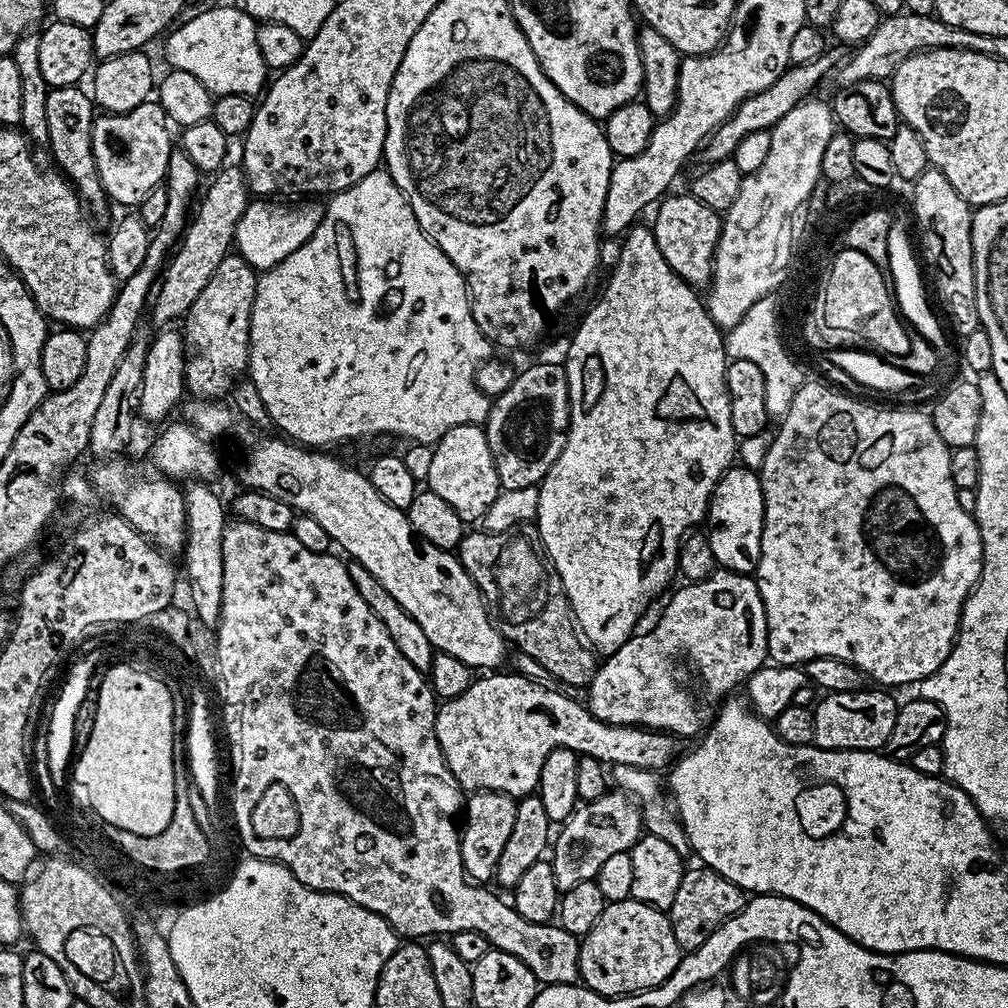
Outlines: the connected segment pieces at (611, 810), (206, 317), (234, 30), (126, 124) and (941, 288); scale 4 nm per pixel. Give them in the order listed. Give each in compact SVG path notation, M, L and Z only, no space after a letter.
M609 790L602 798L581 803L559 828L554 836L550 859L556 885L563 890L578 886L578 882L595 880L599 868L613 854L622 854L633 848L642 835L644 819L640 816L640 805L631 796L619 790Z
M230 254L218 262L218 270L210 274L210 282L183 321L184 383L193 397L219 401L227 397L248 372L250 350L250 318L256 297L257 269L251 268L238 254Z
M235 6L208 8L186 20L173 27L166 36L168 60L172 68L194 74L194 78L198 78L198 82L202 82L202 86L209 88L216 96L242 94L256 98L265 91L270 69L264 63L262 50L258 46L257 21Z
M145 102L134 106L129 112L110 112L100 114L92 122L92 149L94 162L98 166L100 181L107 199L120 204L139 206L155 187L162 184L168 174L168 159L174 151L174 136L168 133L170 121L164 114L164 108L158 102Z
M929 166L914 182L916 188L912 192L912 204L916 207L916 220L920 223L920 244L924 247L922 260L932 267L932 284L936 287L936 296L944 303L944 312L953 320L952 328L960 338L970 335L974 329L980 327L978 306L976 305L976 275L972 261L972 213L973 209L946 182L946 174Z

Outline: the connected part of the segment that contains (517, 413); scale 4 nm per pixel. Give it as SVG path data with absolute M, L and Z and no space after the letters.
M563 363L532 364L525 372L521 371L512 381L512 385L492 400L486 431L501 489L522 490L537 487L550 466L554 466L558 454L562 454L568 441L568 379Z

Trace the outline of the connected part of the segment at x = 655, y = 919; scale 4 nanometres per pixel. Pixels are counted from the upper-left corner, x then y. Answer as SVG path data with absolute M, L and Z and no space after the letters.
M631 898L613 900L605 903L598 922L580 940L580 980L599 996L630 996L666 982L681 955L667 911Z

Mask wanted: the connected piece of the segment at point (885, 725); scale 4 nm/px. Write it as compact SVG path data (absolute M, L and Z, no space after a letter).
M876 690L880 692L829 692L819 697L812 717L814 718L814 738L812 743L817 748L838 750L839 752L874 752L883 749L884 743L890 738L890 730L894 730L894 718L898 700L891 696L891 691Z

